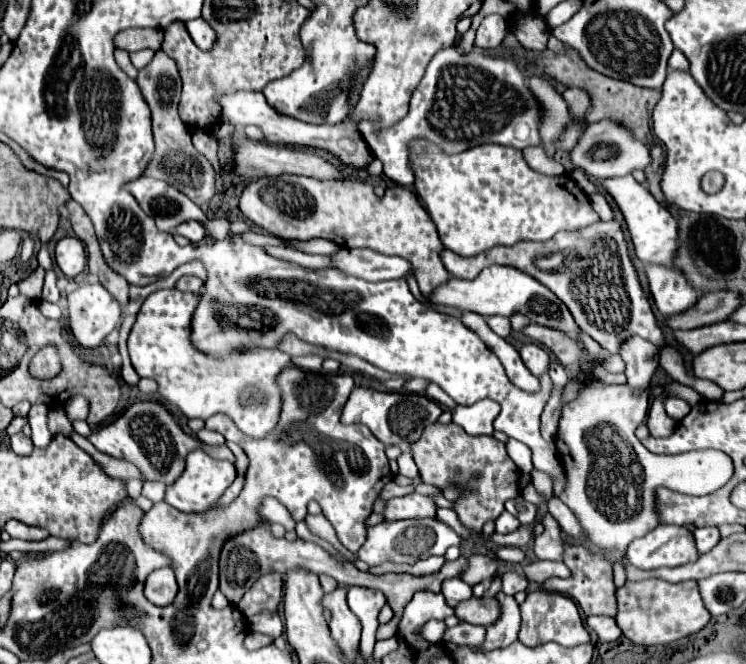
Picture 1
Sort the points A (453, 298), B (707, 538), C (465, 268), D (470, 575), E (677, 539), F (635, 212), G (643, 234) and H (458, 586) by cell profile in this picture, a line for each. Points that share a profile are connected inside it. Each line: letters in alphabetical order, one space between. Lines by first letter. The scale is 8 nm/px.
A
B
C
D
E
F G
H

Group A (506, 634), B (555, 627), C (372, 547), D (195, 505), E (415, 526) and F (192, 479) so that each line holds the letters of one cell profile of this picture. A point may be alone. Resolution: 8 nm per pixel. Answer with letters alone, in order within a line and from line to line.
A
B
C E
D F

